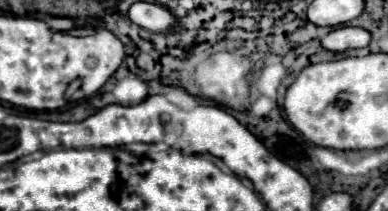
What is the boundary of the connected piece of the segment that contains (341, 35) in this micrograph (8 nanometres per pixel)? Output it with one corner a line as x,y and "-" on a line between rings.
343,26
343,28
329,32
321,40
321,44
323,44
323,48
333,50
333,52
345,52
349,48
365,48
369,44
369,40
371,40
371,34
367,30

